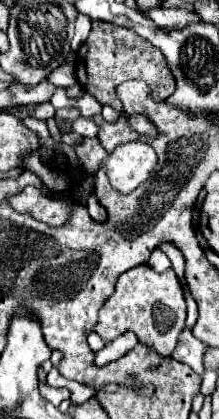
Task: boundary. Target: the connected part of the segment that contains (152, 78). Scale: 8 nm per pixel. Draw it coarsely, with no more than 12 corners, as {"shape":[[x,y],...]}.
{"shape":[[91,23],[77,81],[121,115],[117,85],[145,81],[175,91],[163,53],[135,31]]}

